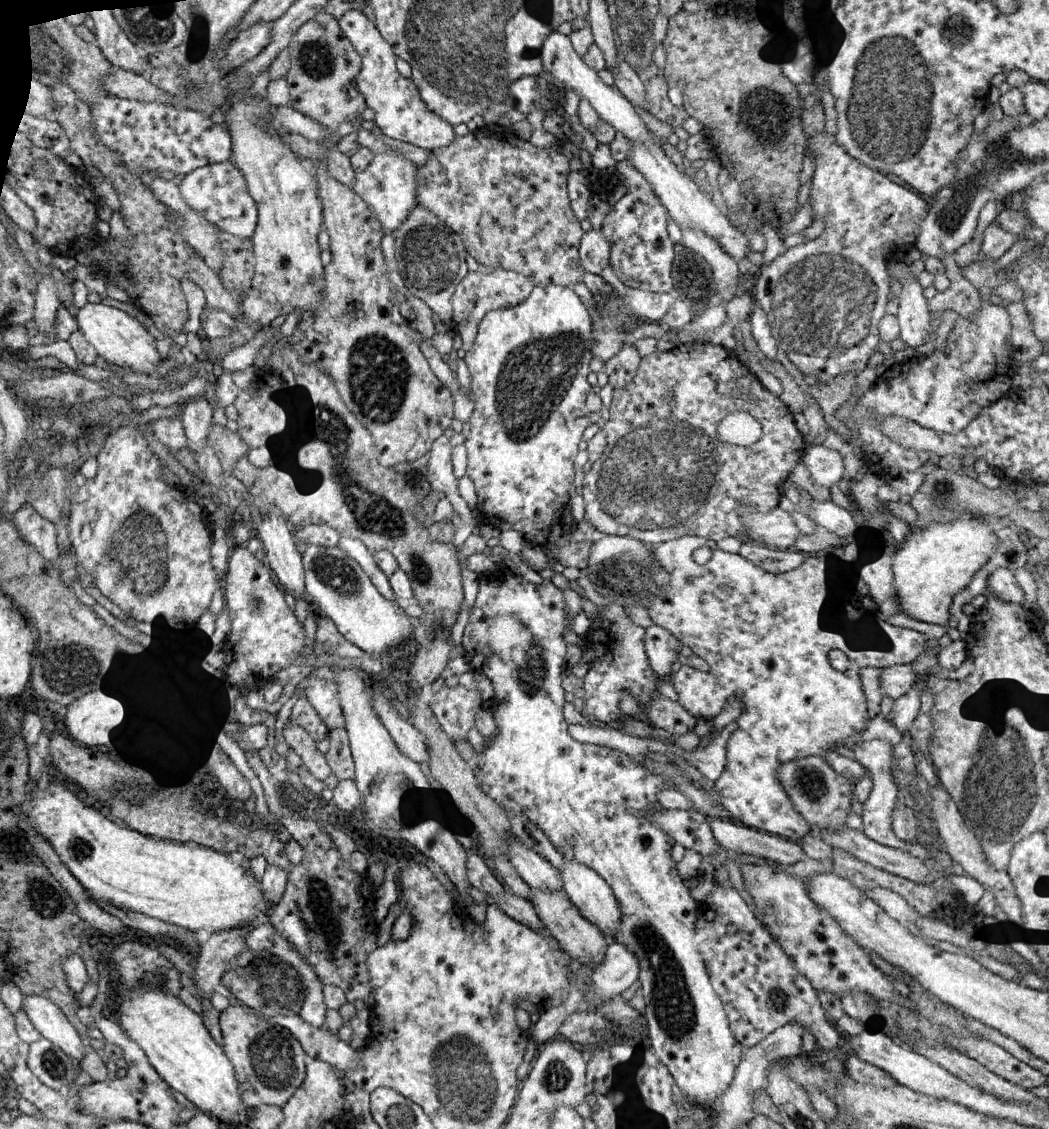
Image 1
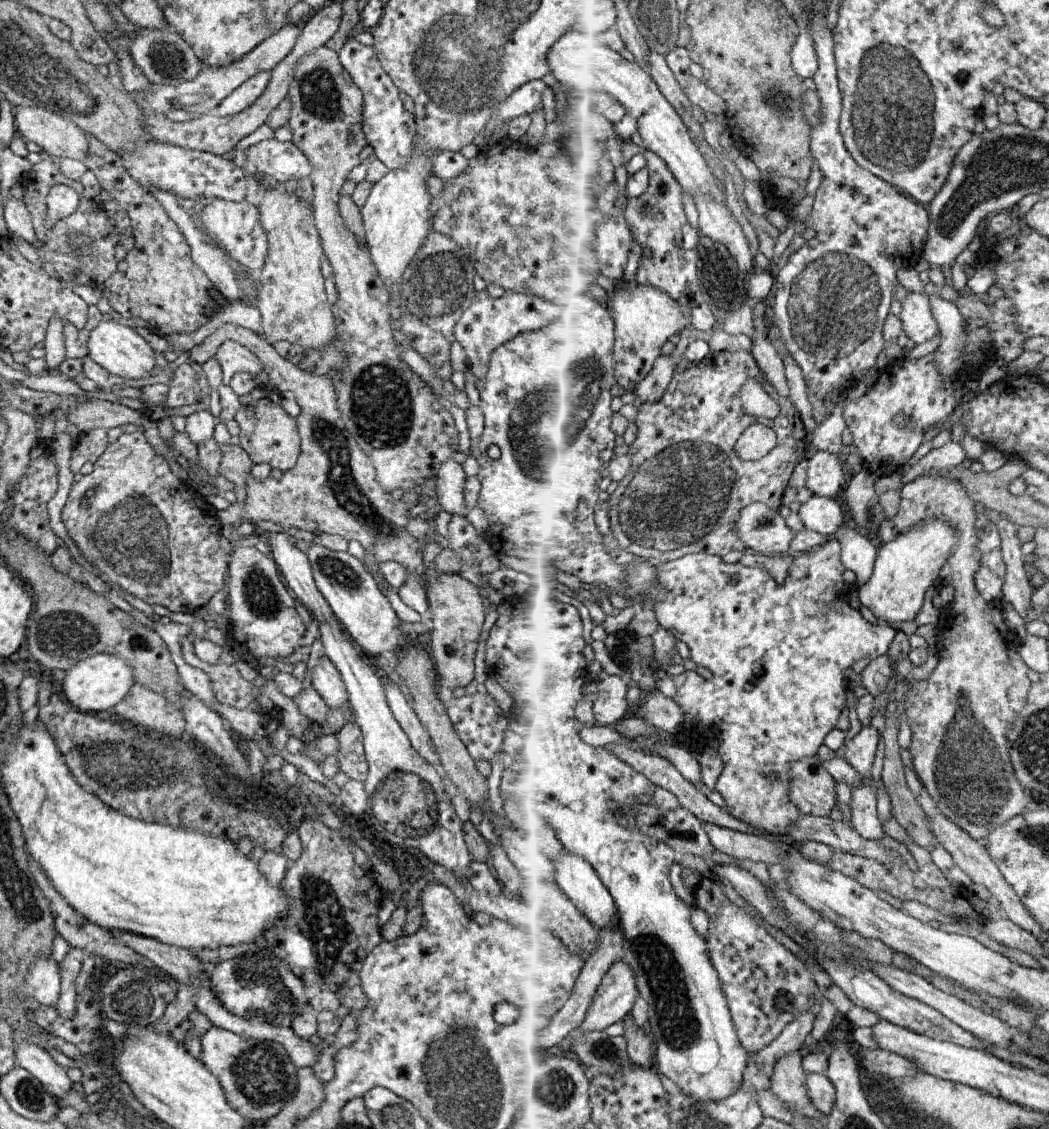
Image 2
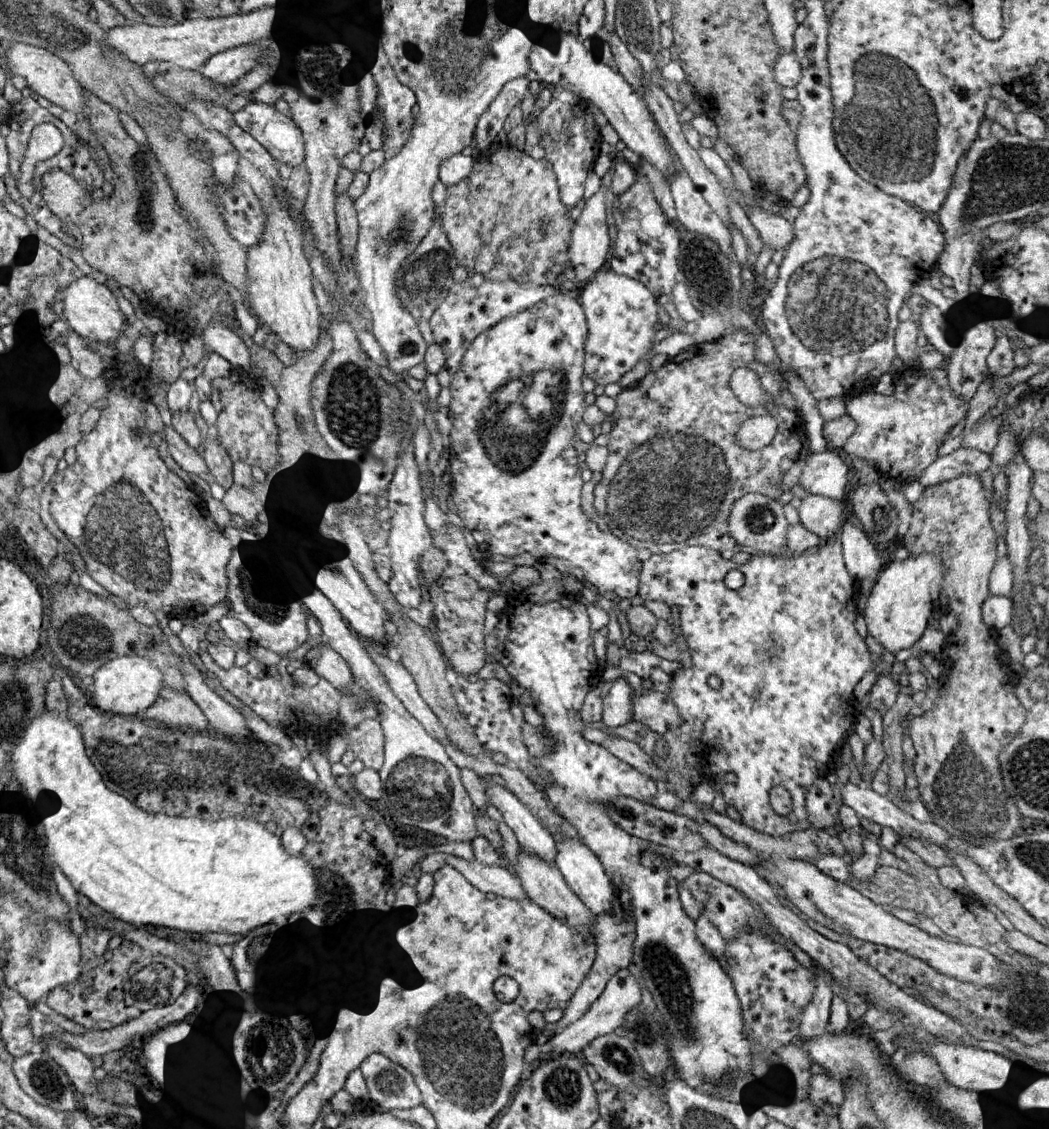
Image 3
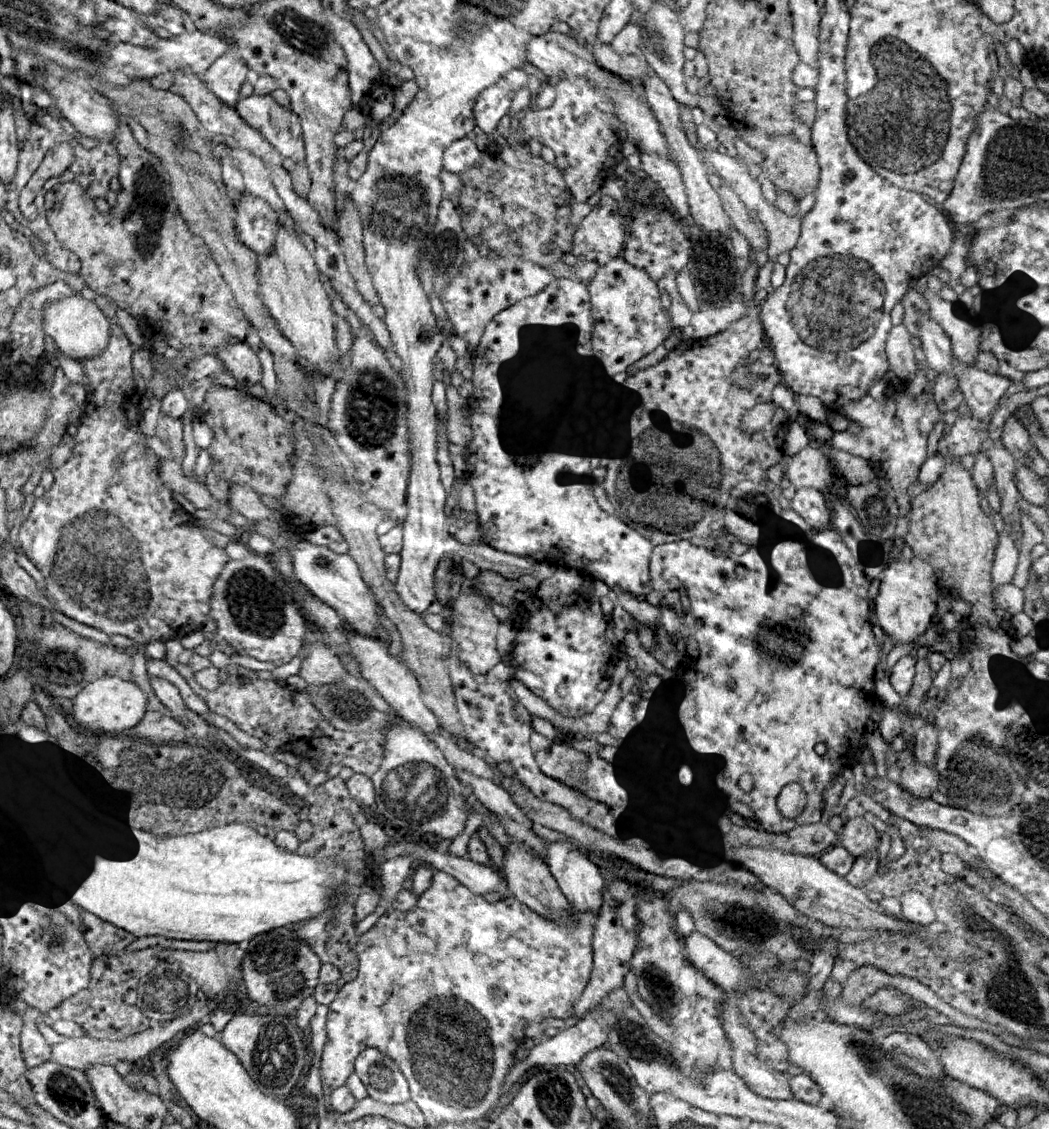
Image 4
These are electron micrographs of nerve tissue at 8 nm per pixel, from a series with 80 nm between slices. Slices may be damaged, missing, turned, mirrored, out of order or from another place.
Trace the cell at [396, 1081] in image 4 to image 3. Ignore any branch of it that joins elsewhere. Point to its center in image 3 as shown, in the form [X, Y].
[391, 1087]

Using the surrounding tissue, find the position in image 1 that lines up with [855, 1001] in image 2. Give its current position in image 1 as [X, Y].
[849, 1010]

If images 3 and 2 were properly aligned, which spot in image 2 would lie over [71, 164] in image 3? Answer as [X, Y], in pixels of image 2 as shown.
[90, 219]

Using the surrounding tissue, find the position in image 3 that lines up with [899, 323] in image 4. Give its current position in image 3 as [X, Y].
[907, 323]

